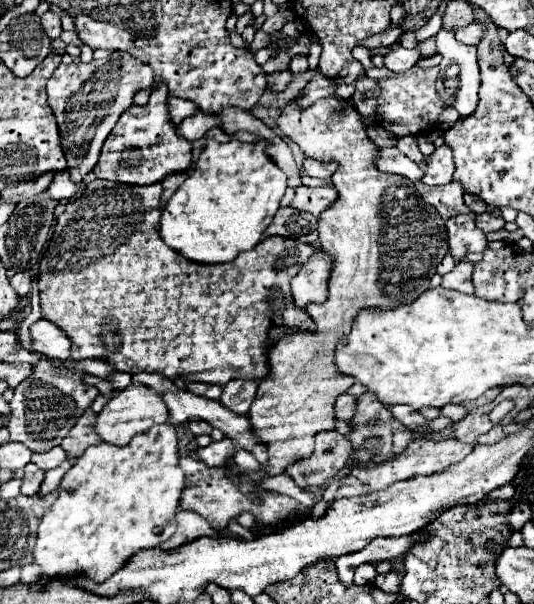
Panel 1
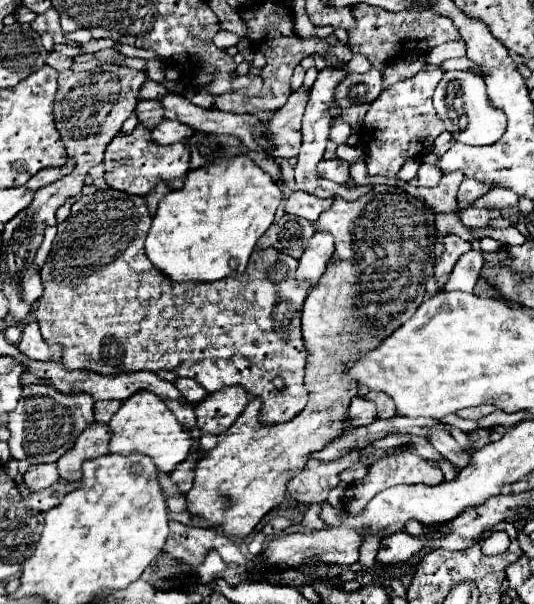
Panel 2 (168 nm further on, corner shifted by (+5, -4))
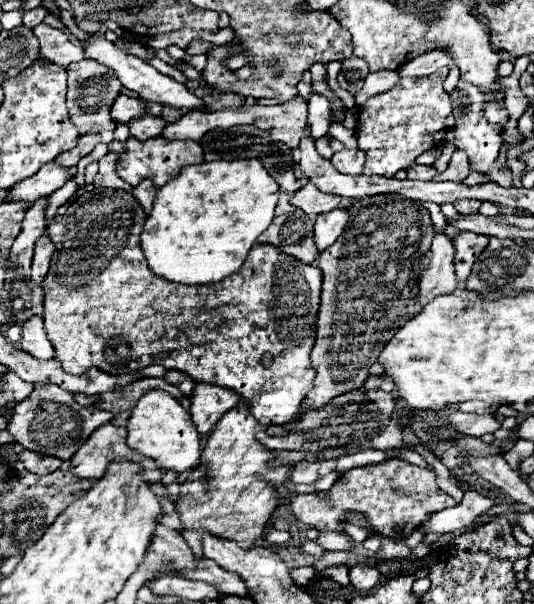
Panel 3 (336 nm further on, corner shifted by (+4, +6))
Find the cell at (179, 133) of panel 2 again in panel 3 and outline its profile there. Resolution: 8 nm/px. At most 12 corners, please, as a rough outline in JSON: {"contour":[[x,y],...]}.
{"contour":[[145,114],[129,122],[137,140],[161,136],[165,118]]}

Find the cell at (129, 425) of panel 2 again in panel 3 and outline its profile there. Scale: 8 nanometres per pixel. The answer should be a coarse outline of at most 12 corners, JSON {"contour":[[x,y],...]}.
{"contour":[[163,390],[145,392],[127,446],[163,470],[199,466],[191,414]]}

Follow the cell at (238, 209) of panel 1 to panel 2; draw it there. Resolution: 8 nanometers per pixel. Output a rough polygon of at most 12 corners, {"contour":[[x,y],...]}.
{"contour":[[248,156],[186,174],[146,256],[174,282],[244,272],[280,186]]}

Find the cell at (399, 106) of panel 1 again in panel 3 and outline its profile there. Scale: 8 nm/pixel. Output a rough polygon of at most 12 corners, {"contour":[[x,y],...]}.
{"contour":[[449,68],[359,108],[363,174],[395,176],[445,138]]}

